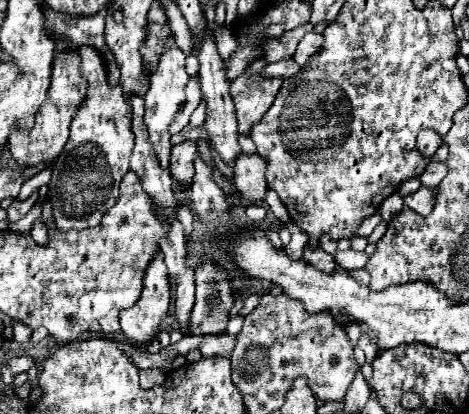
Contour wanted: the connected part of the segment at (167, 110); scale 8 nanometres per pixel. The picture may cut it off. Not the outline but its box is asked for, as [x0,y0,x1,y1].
[145,36,189,168]

